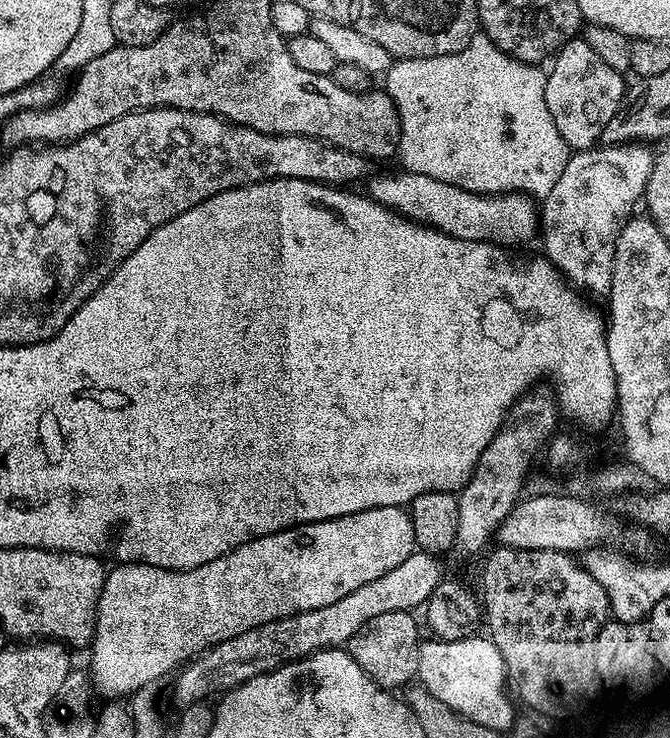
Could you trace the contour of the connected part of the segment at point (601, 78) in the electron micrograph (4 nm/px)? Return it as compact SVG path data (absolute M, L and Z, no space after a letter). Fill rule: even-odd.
M583 38L571 40L556 53L551 61L552 69L546 72L546 110L558 126L558 134L568 144L569 149L583 150L597 147L606 126L620 113L626 100L625 77L615 72ZM553 63L553 64L552 64Z

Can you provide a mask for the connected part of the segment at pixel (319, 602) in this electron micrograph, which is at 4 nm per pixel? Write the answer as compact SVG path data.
M382 506L381 508L371 508L370 510L362 510L358 514L350 514L349 516L343 516L342 518L334 518L333 520L319 520L313 524L298 524L295 528L283 528L280 532L274 534L266 534L262 538L254 538L250 542L246 542L242 546L238 546L234 550L230 550L222 558L214 558L214 562L206 562L202 566L197 568L183 568L181 572L178 570L170 570L169 568L159 568L158 566L150 566L149 564L133 564L131 562L120 562L115 565L116 568L107 573L104 577L104 586L102 588L102 594L99 598L98 614L96 615L96 629L92 635L92 642L90 645L90 653L92 652L92 676L90 672L90 684L97 688L98 691L104 695L104 698L128 698L132 693L142 690L142 686L150 686L160 682L167 672L175 673L181 666L189 663L193 658L201 655L205 650L212 647L213 644L220 643L221 640L229 640L234 638L238 634L242 634L246 630L250 630L254 626L262 626L266 622L274 622L278 618L286 618L287 616L293 616L294 614L302 614L306 610L322 610L322 606L330 606L334 602L338 602L338 598L346 598L346 594L350 594L354 590L358 590L360 586L366 586L368 582L374 582L376 578L382 578L384 574L390 574L390 570L394 570L396 566L401 565L402 562L406 562L406 558L410 558L410 554L417 551L418 545L416 543L416 535L414 534L414 526L412 525L411 515L403 507L395 508L394 506Z

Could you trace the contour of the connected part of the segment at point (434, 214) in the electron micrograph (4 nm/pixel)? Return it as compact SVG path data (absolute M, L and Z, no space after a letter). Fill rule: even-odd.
M399 171L392 172L389 176L374 177L369 182L366 192L383 208L391 208L393 212L412 220L415 224L437 228L438 231L450 234L454 238L487 240L489 244L501 246L524 244L535 236L537 239L538 229L541 227L538 204L533 197L526 196L523 192L483 196L450 186L450 182L438 182L438 178L426 178L426 174Z

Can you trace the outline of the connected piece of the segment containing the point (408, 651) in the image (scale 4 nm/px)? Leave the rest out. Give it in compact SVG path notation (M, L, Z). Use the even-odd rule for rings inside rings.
M412 612L378 614L378 618L370 618L366 626L362 626L362 630L358 630L358 634L354 634L354 638L346 645L346 651L354 658L354 662L358 662L364 673L382 689L403 689L417 679L422 635L414 617Z

